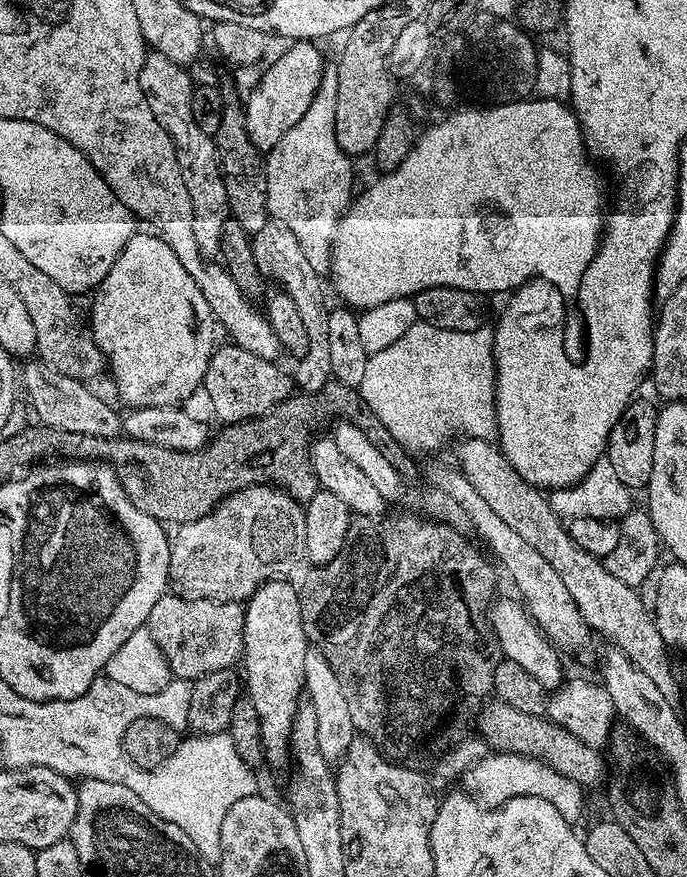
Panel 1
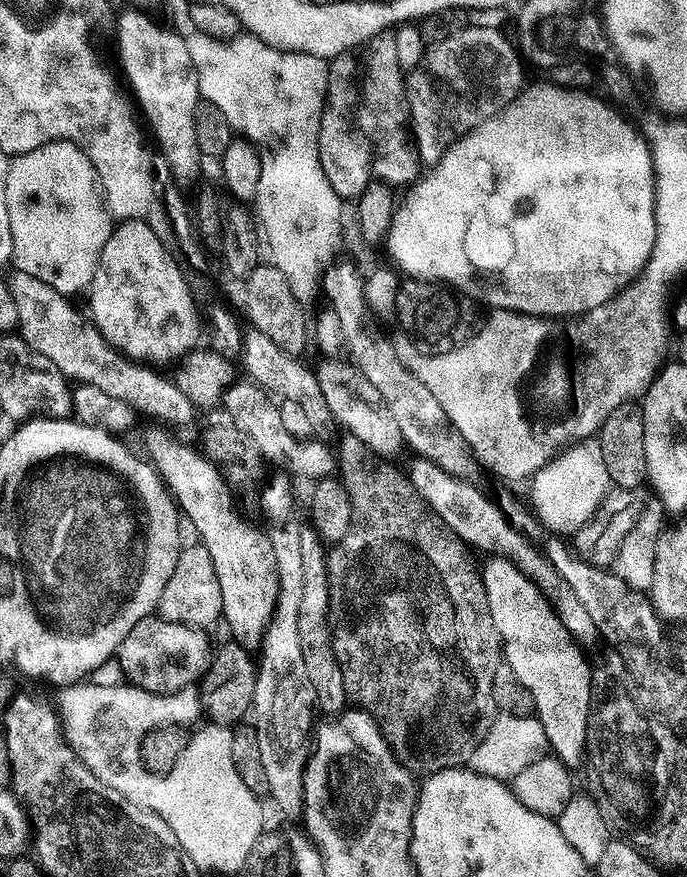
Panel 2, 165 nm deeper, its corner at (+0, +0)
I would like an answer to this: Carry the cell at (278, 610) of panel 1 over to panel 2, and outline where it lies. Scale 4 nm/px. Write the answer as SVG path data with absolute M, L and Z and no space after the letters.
M154 427L158 428L150 429L144 436L144 448L149 452L150 463L159 472L164 487L176 501L183 519L192 523L193 530L200 535L197 536L199 543L203 544L214 562L214 574L218 574L218 586L222 590L223 623L228 623L235 643L249 650L259 649L276 609L276 567L272 565L267 535L240 517L228 493L230 485L224 473L199 447L191 448L168 436L167 427Z

